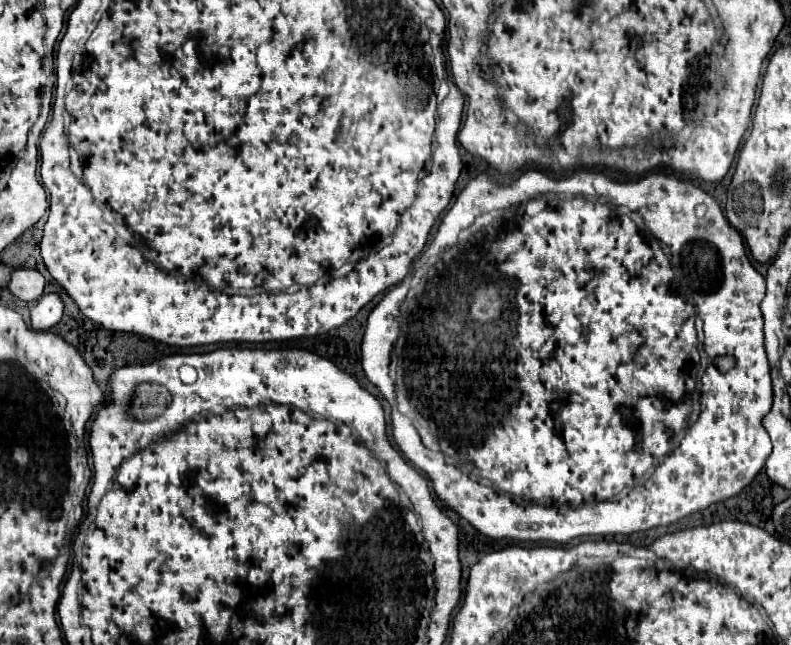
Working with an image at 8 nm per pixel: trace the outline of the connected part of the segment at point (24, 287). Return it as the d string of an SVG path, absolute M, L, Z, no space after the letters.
M14 270L12 280L8 284L10 292L20 300L36 300L44 292L44 276L38 270Z

